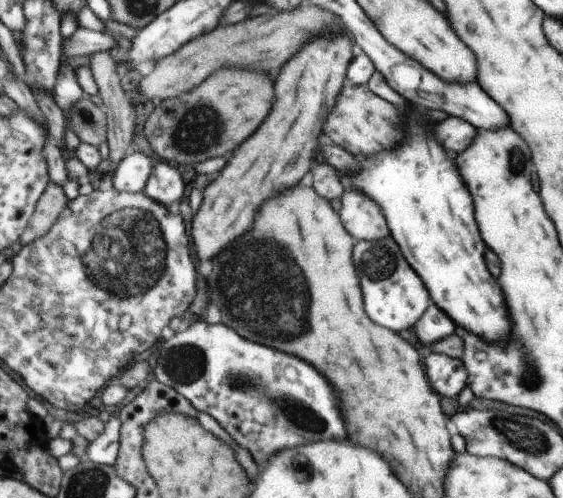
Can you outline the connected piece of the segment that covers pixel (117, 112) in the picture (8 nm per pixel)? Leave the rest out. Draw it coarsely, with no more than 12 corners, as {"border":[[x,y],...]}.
{"border":[[101,47],[89,57],[109,124],[113,171],[136,128],[133,97],[122,89],[118,60]]}

